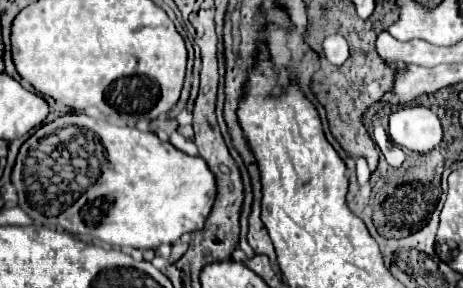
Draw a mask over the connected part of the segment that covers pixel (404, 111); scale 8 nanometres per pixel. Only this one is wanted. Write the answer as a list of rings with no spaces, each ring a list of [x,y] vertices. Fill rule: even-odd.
[[[404,106],[390,116],[388,136],[392,144],[424,154],[442,142],[442,124],[426,106]]]

